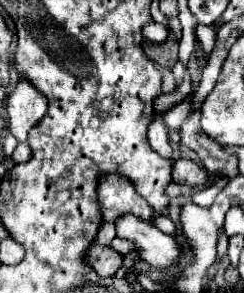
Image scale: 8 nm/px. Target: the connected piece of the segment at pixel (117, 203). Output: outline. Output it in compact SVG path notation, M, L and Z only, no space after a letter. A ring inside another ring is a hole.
M105 175L99 181L99 201L103 219L115 223L119 215L133 213L139 219L151 221L155 211L153 207L135 191L133 183L123 175Z

